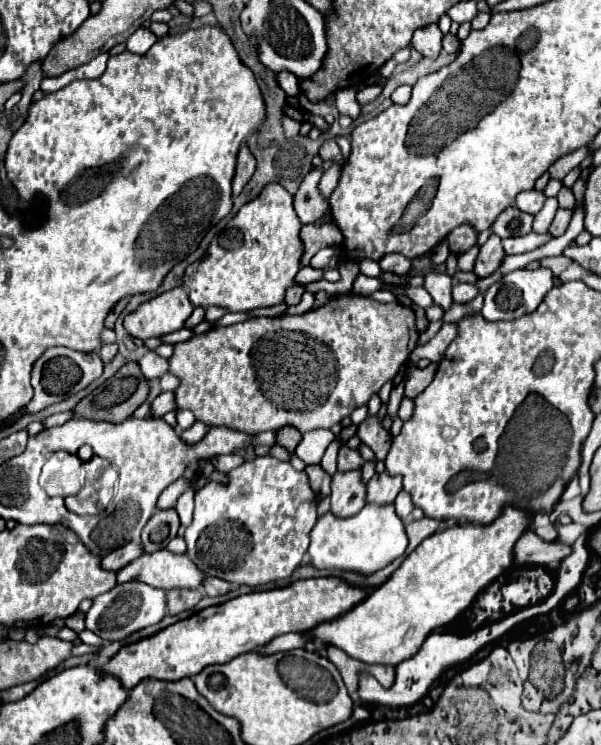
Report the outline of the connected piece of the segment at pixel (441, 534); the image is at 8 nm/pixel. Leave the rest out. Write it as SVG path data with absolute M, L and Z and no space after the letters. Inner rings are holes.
M505 505L501 515L489 525L465 523L437 531L365 601L329 623L313 627L309 631L309 635L313 635L311 639L319 639L327 647L339 647L349 657L363 663L397 667L403 659L409 659L419 651L433 629L451 623L493 579L513 565L513 547L531 523L533 517L529 513Z

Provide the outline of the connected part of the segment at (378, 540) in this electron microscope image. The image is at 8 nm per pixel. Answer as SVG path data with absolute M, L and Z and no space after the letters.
M369 503L357 515L347 519L337 519L333 517L333 513L323 515L311 531L311 545L307 553L309 563L317 569L359 571L363 575L369 575L403 555L405 549L407 535L403 529L403 521L395 513L395 507L377 507Z

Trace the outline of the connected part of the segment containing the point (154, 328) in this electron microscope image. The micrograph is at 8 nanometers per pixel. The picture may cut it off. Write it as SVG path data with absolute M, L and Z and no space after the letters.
M175 287L153 297L151 301L145 301L125 317L123 325L131 337L141 341L149 337L163 337L167 333L183 329L193 309L195 307L189 301L185 289Z

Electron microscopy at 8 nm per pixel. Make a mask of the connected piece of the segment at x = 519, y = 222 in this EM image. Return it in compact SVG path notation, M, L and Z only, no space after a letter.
M507 207L499 219L491 225L491 231L499 237L511 237L511 235L525 235L531 233L533 215L525 215L523 211L517 211L517 207Z

